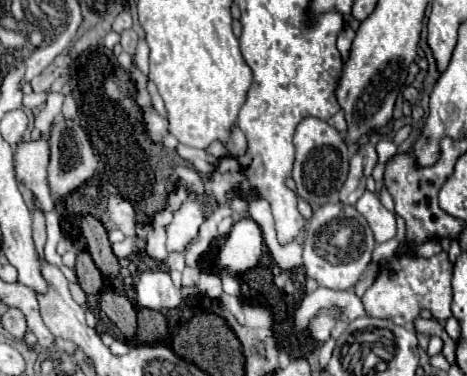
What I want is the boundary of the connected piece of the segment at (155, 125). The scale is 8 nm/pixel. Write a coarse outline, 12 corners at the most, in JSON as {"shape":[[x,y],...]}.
{"shape":[[156,111],[146,113],[144,127],[154,143],[160,143],[168,129]]}

